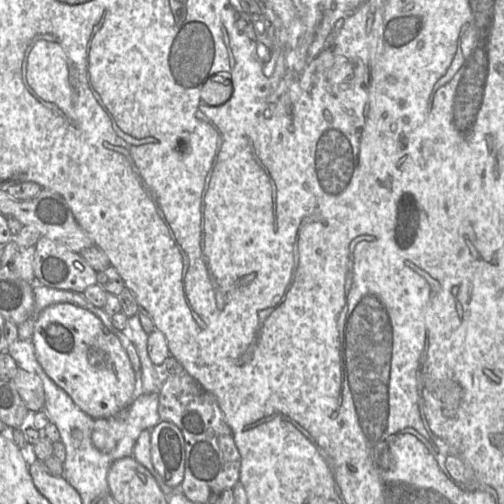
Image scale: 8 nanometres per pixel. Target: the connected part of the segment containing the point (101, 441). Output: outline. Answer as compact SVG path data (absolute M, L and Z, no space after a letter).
M127 408L112 417L95 419L91 434L93 445L102 453L112 452L125 434L126 419Z

